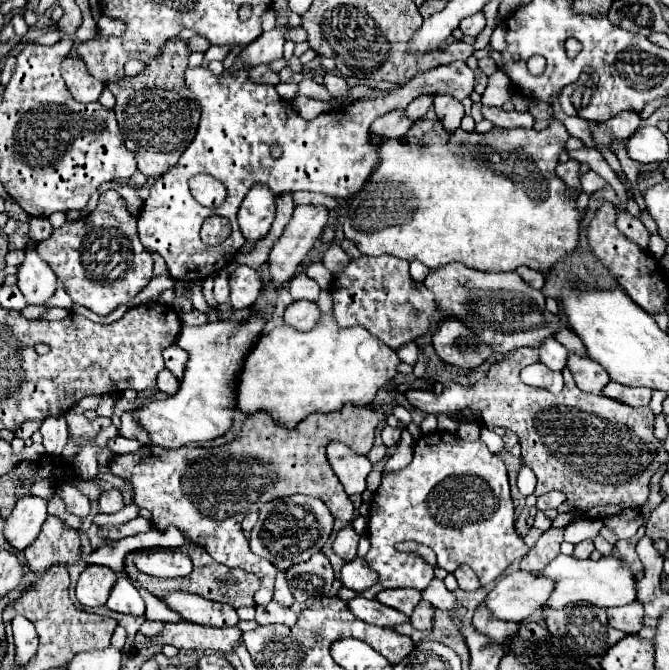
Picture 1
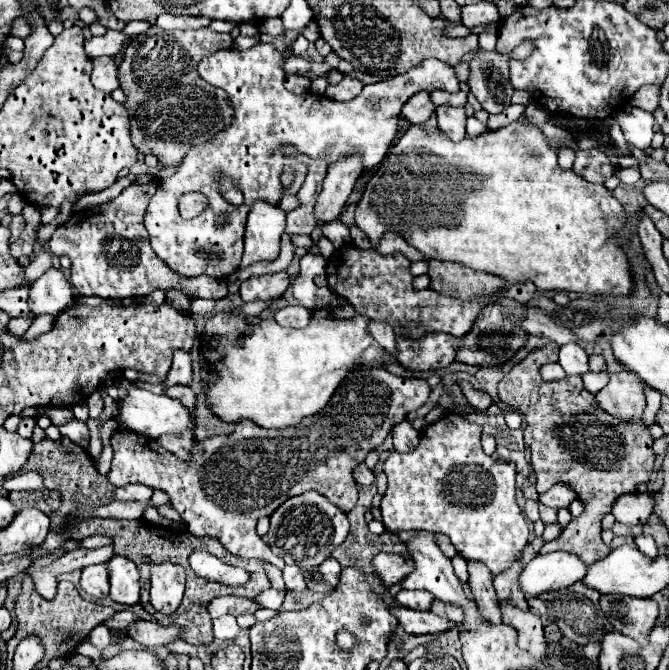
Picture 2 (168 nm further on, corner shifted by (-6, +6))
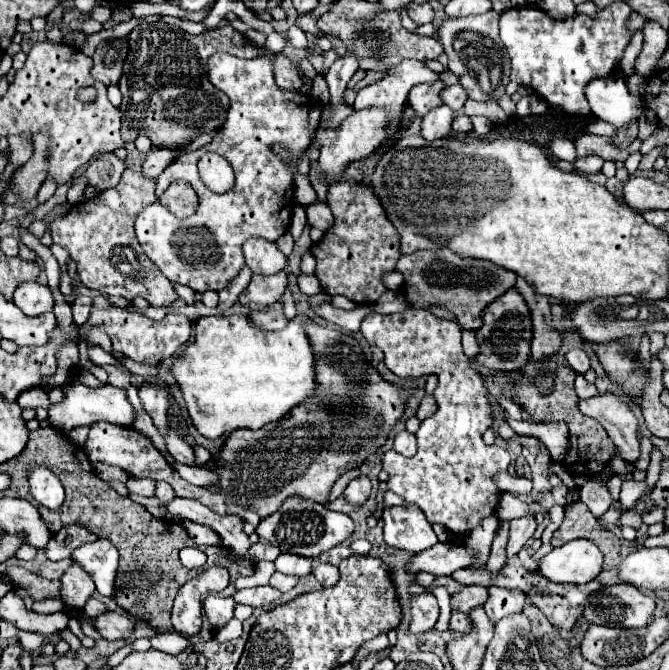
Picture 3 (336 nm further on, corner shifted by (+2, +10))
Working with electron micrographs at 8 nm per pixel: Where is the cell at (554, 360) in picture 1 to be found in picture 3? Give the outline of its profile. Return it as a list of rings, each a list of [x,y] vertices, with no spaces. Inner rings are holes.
[[[570,348],[566,352],[566,362],[580,374],[584,374],[590,368],[590,358],[582,348]]]

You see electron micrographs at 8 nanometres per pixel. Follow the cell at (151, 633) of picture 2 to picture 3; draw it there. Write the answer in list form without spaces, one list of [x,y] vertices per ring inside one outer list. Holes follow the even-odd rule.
[[[106,612],[94,620],[94,628],[106,638],[106,640],[126,640],[134,632],[132,620],[118,612]]]

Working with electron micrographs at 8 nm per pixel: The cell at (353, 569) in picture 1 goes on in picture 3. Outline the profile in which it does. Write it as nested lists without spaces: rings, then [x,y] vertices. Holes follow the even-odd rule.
[[[442,544],[414,554],[406,562],[406,572],[418,574],[418,572],[430,572],[434,576],[450,576],[454,570],[466,568],[472,564],[472,552],[460,544]]]

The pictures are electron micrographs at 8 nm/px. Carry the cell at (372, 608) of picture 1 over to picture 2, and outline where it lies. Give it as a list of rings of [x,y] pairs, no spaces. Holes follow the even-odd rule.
[[[390,608],[390,612],[398,618],[398,622],[404,626],[408,634],[422,636],[422,634],[440,634],[448,628],[454,628],[452,620],[444,620],[442,616],[436,616],[434,612],[418,612],[410,608]]]

